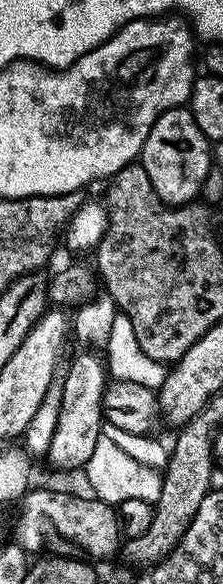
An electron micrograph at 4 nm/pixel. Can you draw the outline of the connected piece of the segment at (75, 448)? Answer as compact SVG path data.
M83 352L83 355L74 357L64 383L55 432L45 455L46 462L61 470L84 467L101 435L100 428L103 427L101 397L107 384L107 374L104 363L102 361L100 363L93 356L96 355Z

